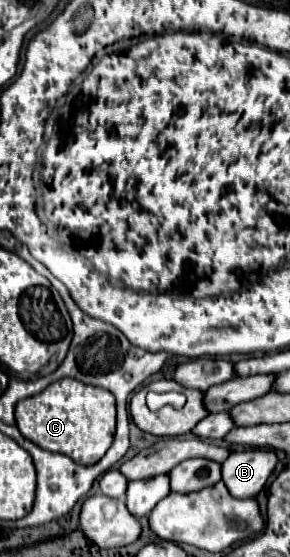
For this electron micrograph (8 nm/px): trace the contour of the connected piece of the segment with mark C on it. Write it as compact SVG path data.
M60 379L42 393L16 403L16 427L38 447L68 455L80 465L94 465L110 449L116 429L114 395L76 379Z

